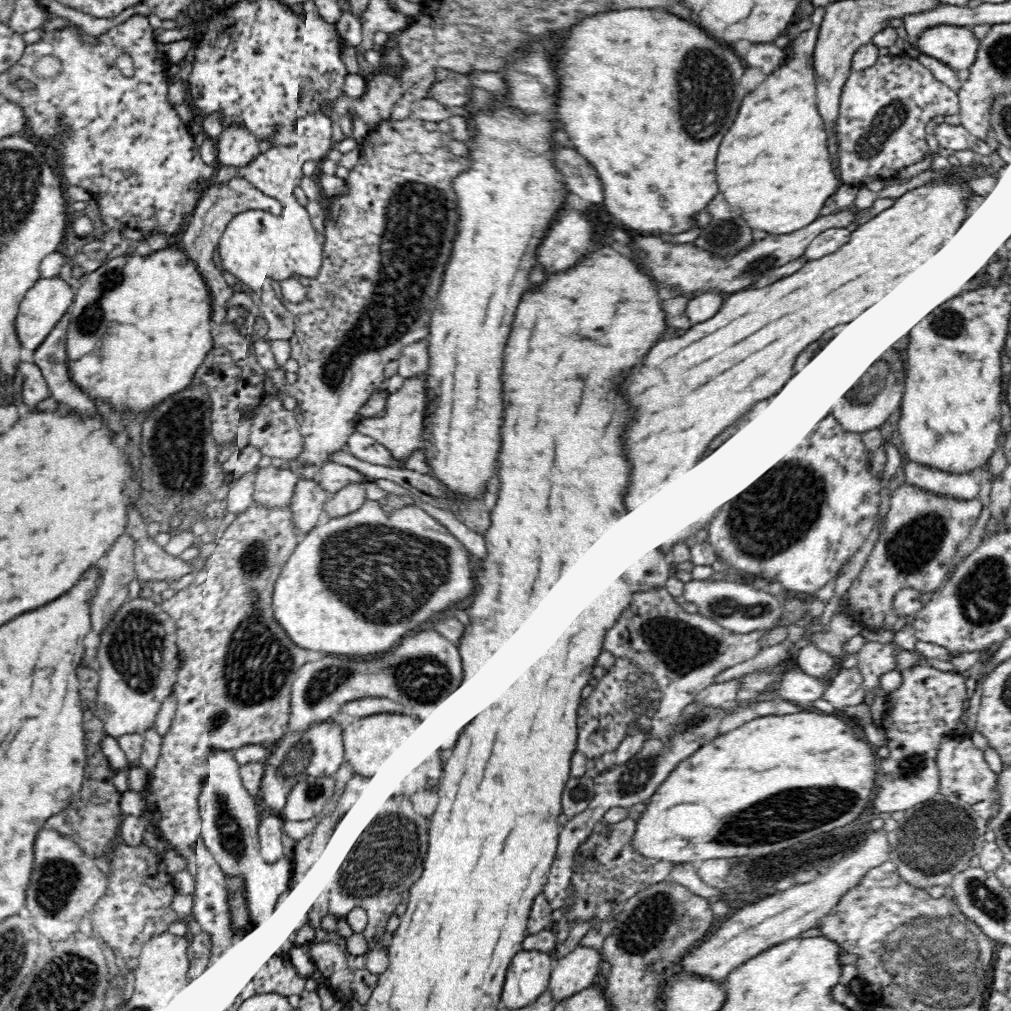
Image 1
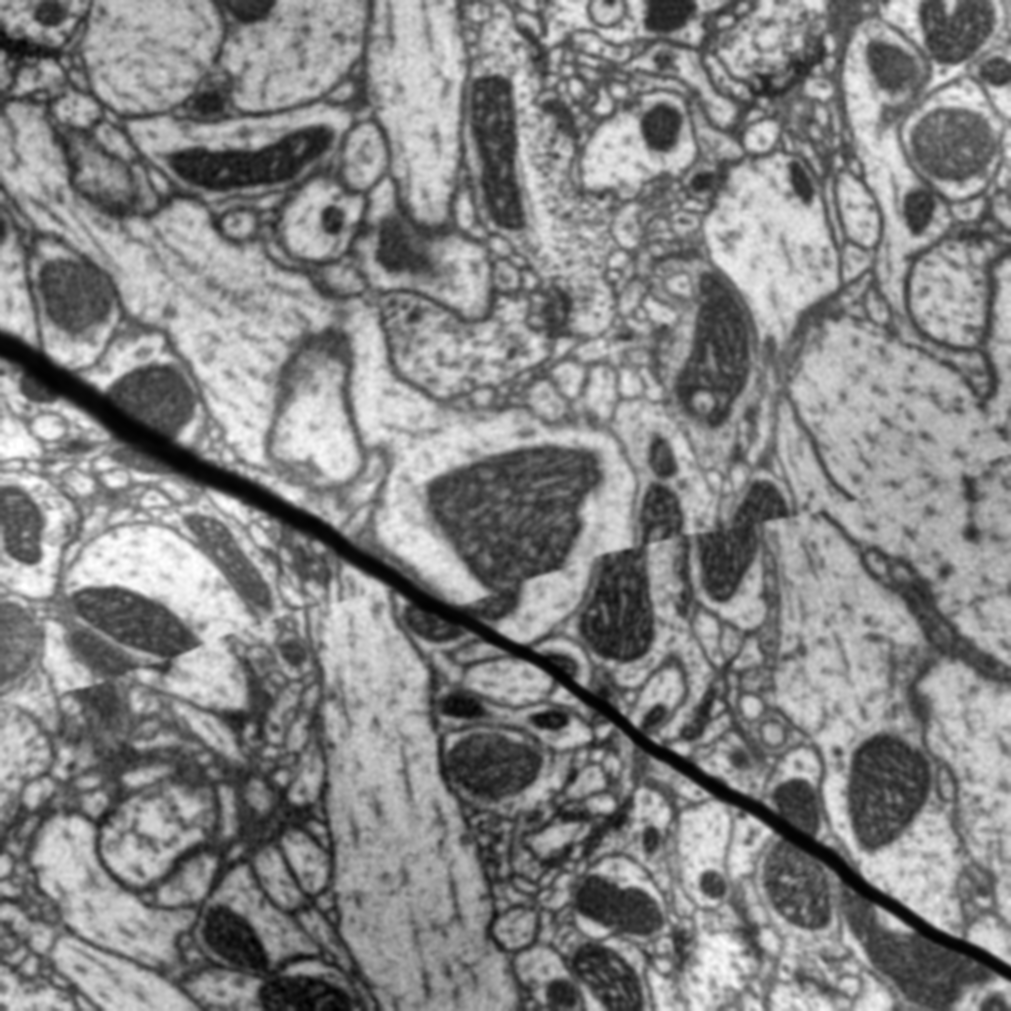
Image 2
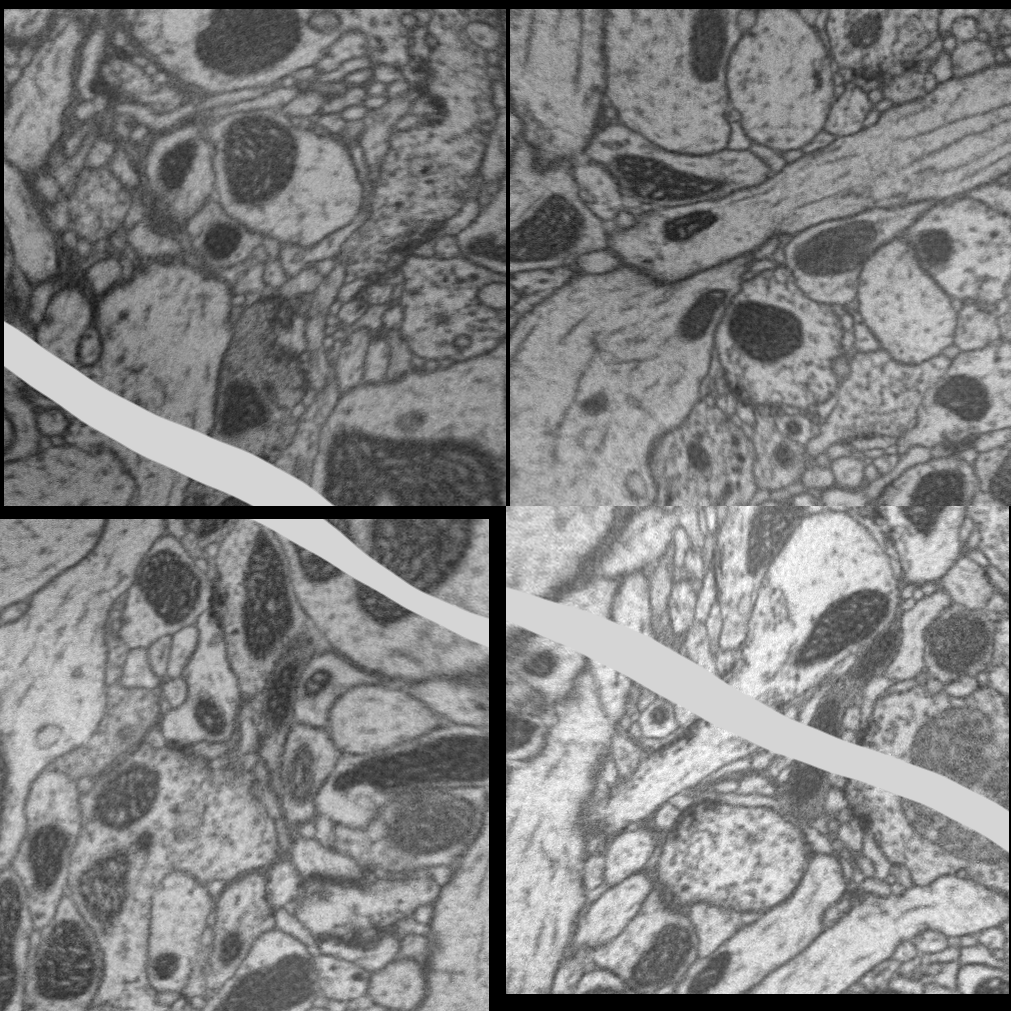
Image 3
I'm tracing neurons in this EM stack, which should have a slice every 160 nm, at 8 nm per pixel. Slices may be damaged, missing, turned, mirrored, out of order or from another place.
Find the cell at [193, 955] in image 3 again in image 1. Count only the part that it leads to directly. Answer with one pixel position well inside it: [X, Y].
[161, 977]

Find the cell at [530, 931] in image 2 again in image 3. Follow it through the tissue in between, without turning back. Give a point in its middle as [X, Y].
[400, 986]

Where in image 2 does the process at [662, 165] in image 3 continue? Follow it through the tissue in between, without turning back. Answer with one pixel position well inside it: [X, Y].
[275, 152]

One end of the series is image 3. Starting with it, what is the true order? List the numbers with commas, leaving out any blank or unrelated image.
3, 2, 1

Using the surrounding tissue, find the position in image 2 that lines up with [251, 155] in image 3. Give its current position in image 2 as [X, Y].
[678, 122]

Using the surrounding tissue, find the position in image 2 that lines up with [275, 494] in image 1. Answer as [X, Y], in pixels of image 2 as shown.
[634, 413]

